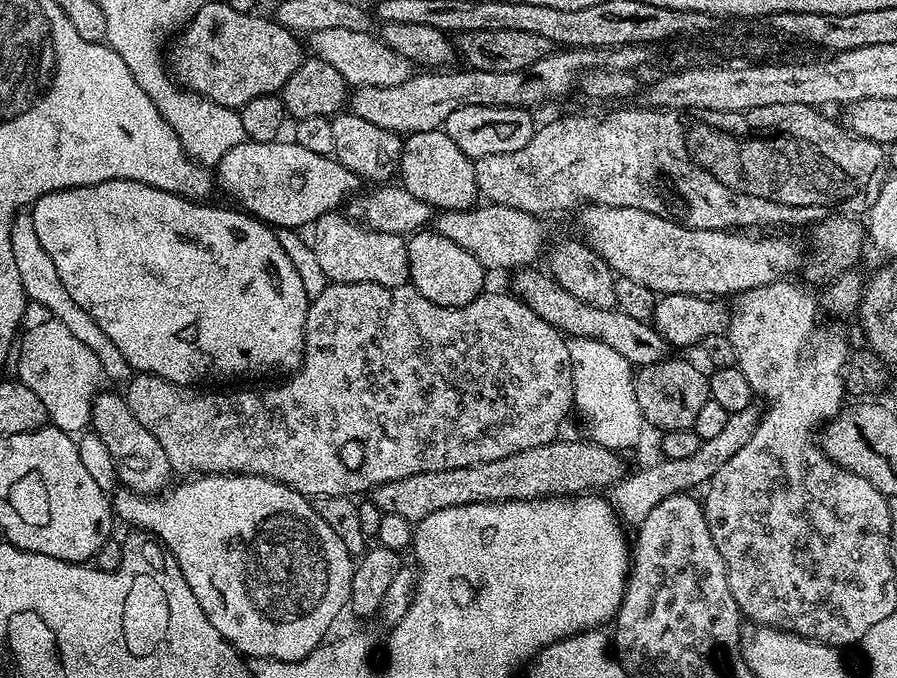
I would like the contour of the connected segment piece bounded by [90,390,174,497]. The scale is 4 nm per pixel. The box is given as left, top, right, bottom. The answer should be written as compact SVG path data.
M104 390L95 397L90 428L102 438L102 442L106 442L110 458L114 458L116 479L127 491L138 496L158 496L173 483L174 473L170 458L166 458L166 450L162 450L158 438L154 438L138 418L134 418L127 399L121 393L119 396L116 392Z

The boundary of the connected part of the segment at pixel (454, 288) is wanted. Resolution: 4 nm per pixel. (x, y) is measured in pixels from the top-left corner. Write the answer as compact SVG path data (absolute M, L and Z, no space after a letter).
M434 230L413 232L407 237L410 254L410 284L430 302L447 308L466 306L474 302L480 293L485 291L485 268L480 265L474 254L462 250L458 242L450 242L450 238L442 238Z

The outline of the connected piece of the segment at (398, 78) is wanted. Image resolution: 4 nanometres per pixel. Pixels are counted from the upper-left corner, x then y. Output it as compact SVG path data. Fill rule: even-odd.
M318 30L307 37L307 47L311 55L317 56L322 62L334 66L342 78L353 88L362 86L398 86L398 82L406 82L413 75L414 65L398 50L392 50L386 46L386 42L380 40L379 35L371 31L359 32L358 30Z

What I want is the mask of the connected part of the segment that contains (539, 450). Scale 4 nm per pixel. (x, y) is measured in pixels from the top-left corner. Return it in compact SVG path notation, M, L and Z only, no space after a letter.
M557 438L550 444L534 446L530 450L522 450L518 454L510 454L506 458L498 458L498 462L482 462L474 466L458 466L454 470L434 470L422 474L410 474L410 478L398 478L394 482L379 484L372 489L370 500L377 505L383 515L398 515L406 518L409 525L415 526L426 519L434 510L446 510L450 506L466 506L467 504L498 504L502 500L537 500L545 496L567 496L588 494L593 490L608 490L619 484L629 475L630 468L624 465L624 456L611 452L591 442L580 440L564 440Z

